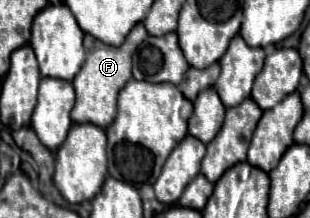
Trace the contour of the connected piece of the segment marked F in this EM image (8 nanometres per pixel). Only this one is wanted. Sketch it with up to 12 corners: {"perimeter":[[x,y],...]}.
{"perimeter":[[147,31],[123,45],[85,35],[87,59],[73,79],[73,123],[109,127],[131,57]]}

